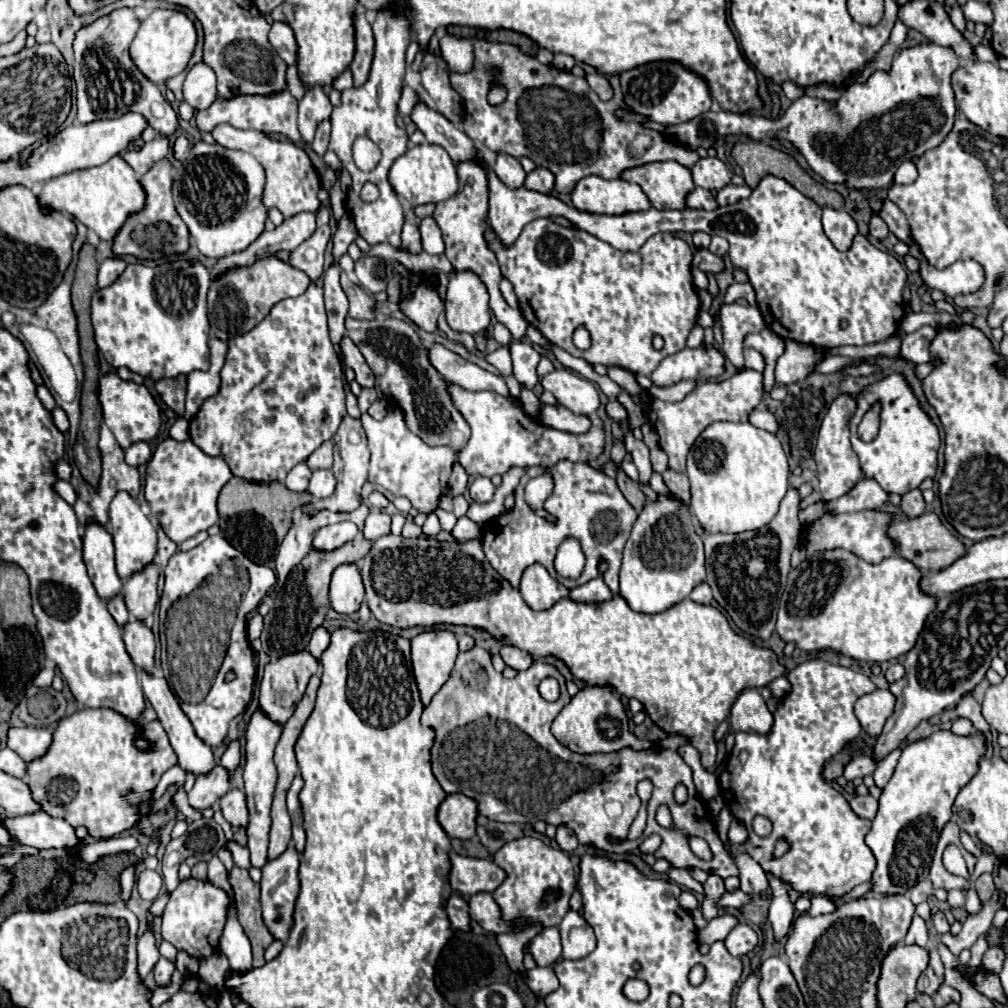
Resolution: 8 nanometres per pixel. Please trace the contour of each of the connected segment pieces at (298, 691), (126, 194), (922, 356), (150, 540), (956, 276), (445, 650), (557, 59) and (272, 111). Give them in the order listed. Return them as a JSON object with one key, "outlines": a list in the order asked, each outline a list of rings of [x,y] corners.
{"outlines":[[[[295,652],[295,654],[279,658],[277,662],[269,662],[265,666],[265,674],[261,680],[261,700],[259,700],[261,712],[265,712],[265,716],[269,716],[269,720],[283,726],[285,720],[289,720],[289,716],[293,716],[293,708],[301,702],[307,682],[311,678],[311,674],[317,672],[317,668],[319,668],[319,664],[309,652]]],[[[113,156],[109,162],[101,166],[69,172],[53,180],[47,180],[41,192],[37,194],[37,202],[43,214],[65,212],[89,230],[93,230],[101,240],[111,240],[121,228],[121,224],[127,220],[127,216],[143,208],[145,192],[139,180],[135,178],[133,168],[121,156]]],[[[923,326],[913,334],[907,334],[901,340],[901,358],[911,360],[915,364],[929,362],[929,342],[935,336],[935,328]]],[[[117,492],[117,496],[111,502],[109,508],[109,522],[107,530],[113,536],[115,542],[115,562],[117,562],[117,574],[121,580],[127,580],[135,572],[141,572],[147,564],[151,564],[157,556],[157,532],[153,530],[149,518],[141,512],[139,504],[127,494],[127,492]]],[[[911,244],[909,252],[921,260],[919,274],[923,278],[923,282],[927,286],[931,286],[933,290],[941,290],[943,294],[947,294],[951,298],[961,296],[961,294],[973,294],[973,292],[981,290],[981,286],[985,282],[985,270],[975,260],[959,260],[943,270],[937,270],[927,264],[927,260],[923,258],[917,244]]],[[[449,630],[421,632],[411,640],[413,676],[421,692],[423,706],[427,706],[447,682],[457,654],[457,638]]],[[[555,54],[552,62],[555,68],[563,71],[571,71],[575,64],[575,59],[565,54]]],[[[281,90],[269,96],[249,96],[249,94],[235,94],[231,98],[221,98],[217,96],[217,100],[205,108],[199,110],[197,116],[197,128],[201,132],[211,132],[215,126],[219,124],[231,124],[235,128],[251,128],[251,130],[259,130],[265,134],[283,134],[287,136],[291,142],[299,142],[299,130],[297,130],[297,100],[289,94],[289,90]]]]}

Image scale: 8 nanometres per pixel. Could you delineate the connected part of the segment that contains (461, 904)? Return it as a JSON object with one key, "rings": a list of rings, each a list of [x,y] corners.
{"rings":[[[451,894],[447,904],[445,904],[445,912],[447,918],[451,922],[453,928],[457,930],[469,930],[469,910],[467,910],[467,902],[459,896],[459,894]]]}

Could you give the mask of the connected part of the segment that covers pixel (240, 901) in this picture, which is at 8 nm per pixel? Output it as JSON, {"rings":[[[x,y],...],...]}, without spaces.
{"rings":[[[233,866],[229,872],[229,884],[235,892],[237,902],[237,918],[251,940],[253,946],[253,966],[263,966],[265,948],[273,942],[273,936],[263,924],[261,904],[259,904],[259,884],[255,884],[249,876],[247,868]]]}

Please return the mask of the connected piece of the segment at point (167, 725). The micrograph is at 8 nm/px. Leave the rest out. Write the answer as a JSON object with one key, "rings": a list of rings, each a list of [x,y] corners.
{"rings":[[[139,672],[139,678],[141,678],[141,686],[143,686],[143,692],[145,692],[145,698],[149,698],[151,706],[155,708],[155,712],[157,712],[157,716],[159,716],[161,726],[165,728],[165,732],[167,732],[167,736],[169,736],[169,742],[171,742],[171,746],[173,746],[173,750],[175,750],[175,754],[177,754],[177,758],[179,758],[179,766],[181,766],[183,770],[191,770],[191,772],[195,772],[195,774],[205,774],[205,772],[209,772],[209,770],[215,766],[213,752],[211,752],[211,748],[195,734],[195,730],[193,730],[189,718],[187,718],[185,712],[181,710],[181,706],[179,706],[175,694],[171,692],[167,680],[165,680],[163,676],[147,676],[145,672]]]}

